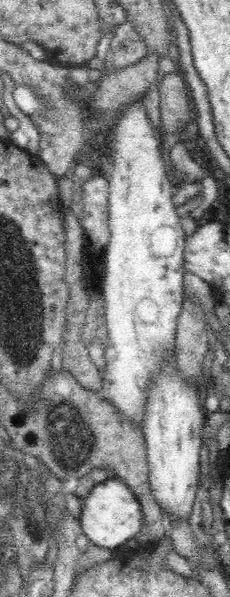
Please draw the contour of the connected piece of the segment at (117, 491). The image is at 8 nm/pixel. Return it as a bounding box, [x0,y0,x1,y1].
[80,477,142,550]

